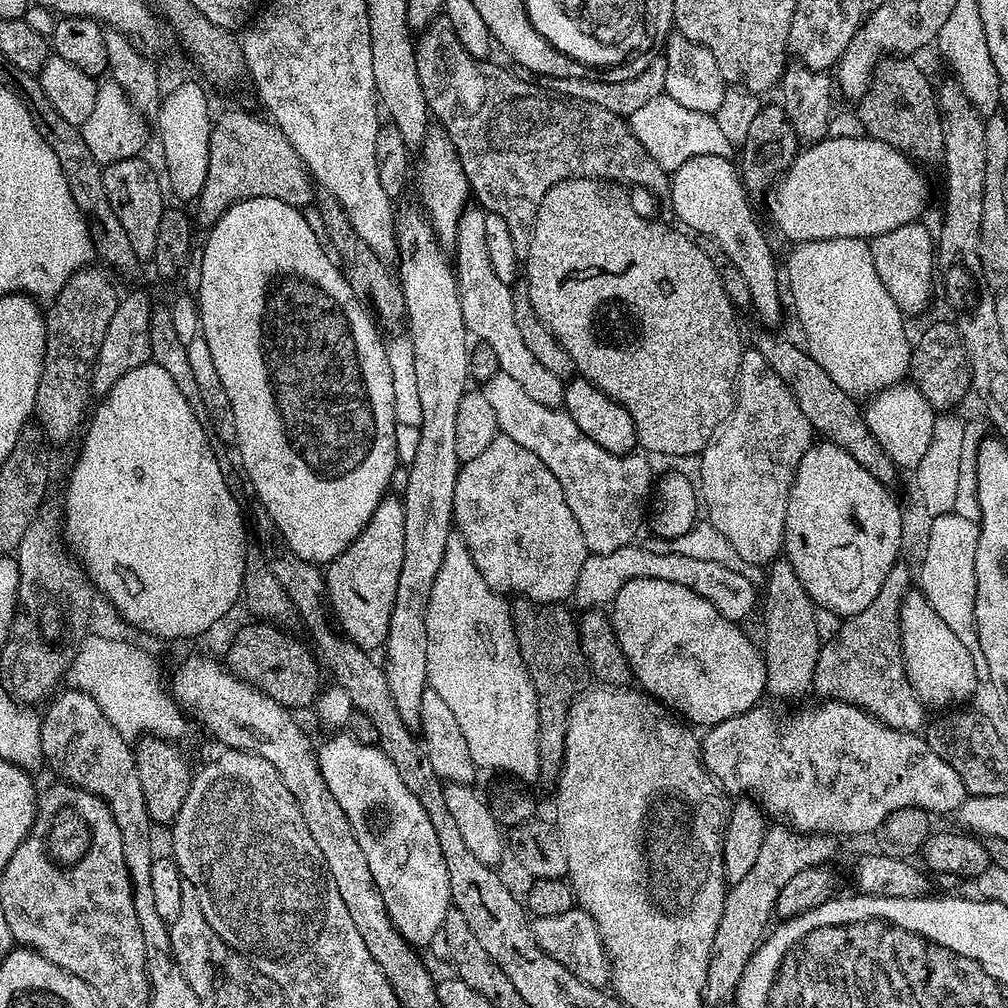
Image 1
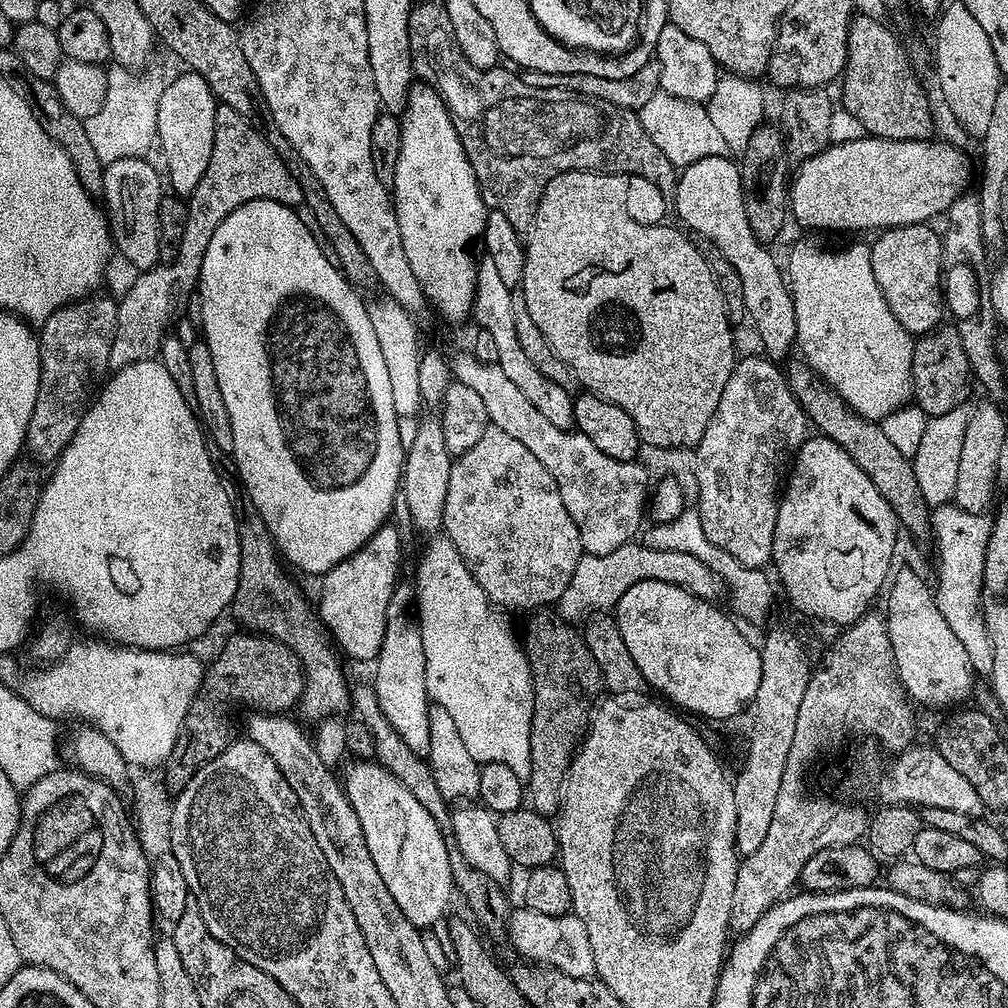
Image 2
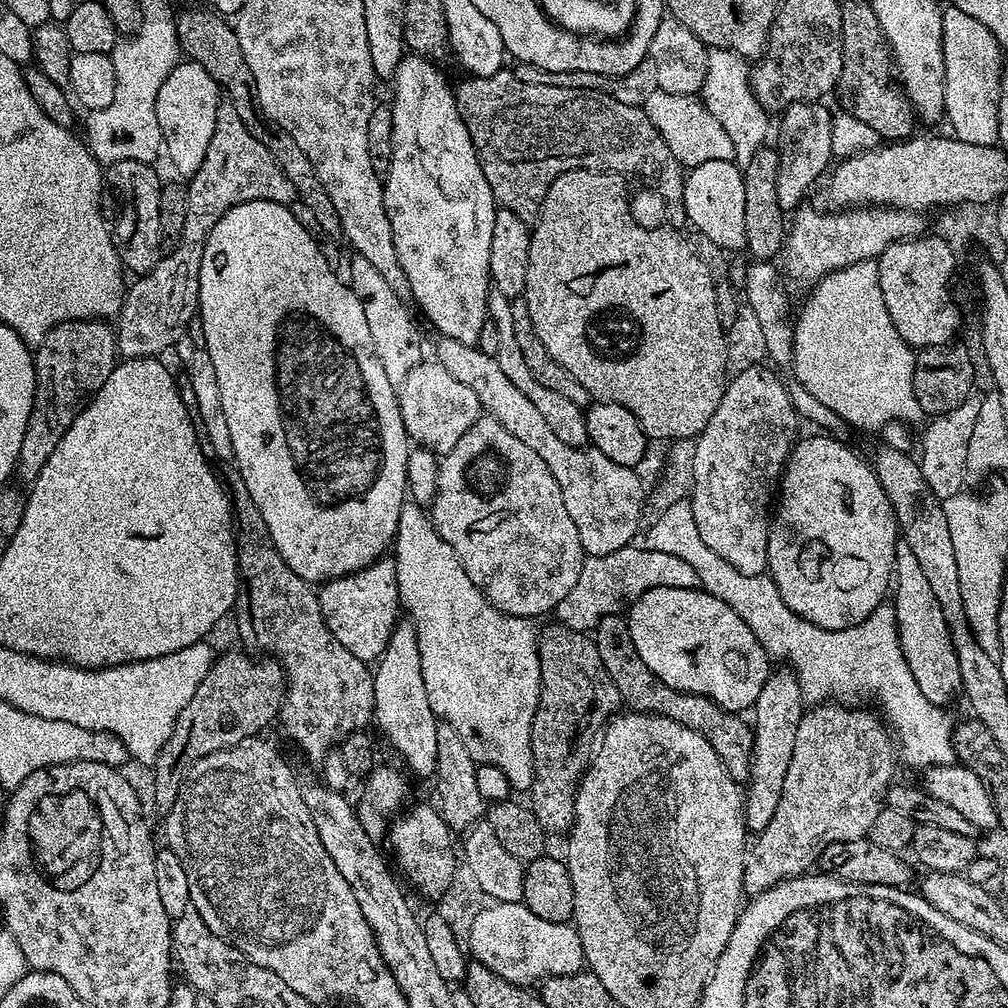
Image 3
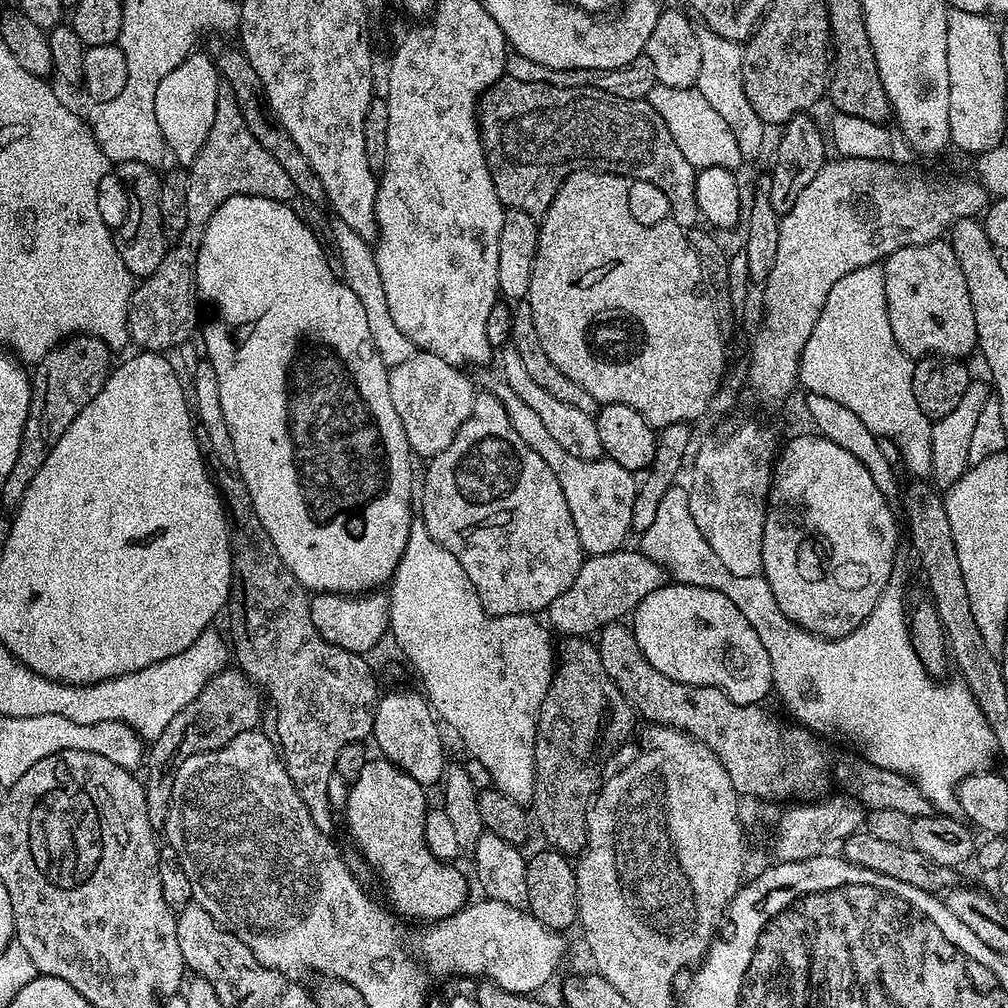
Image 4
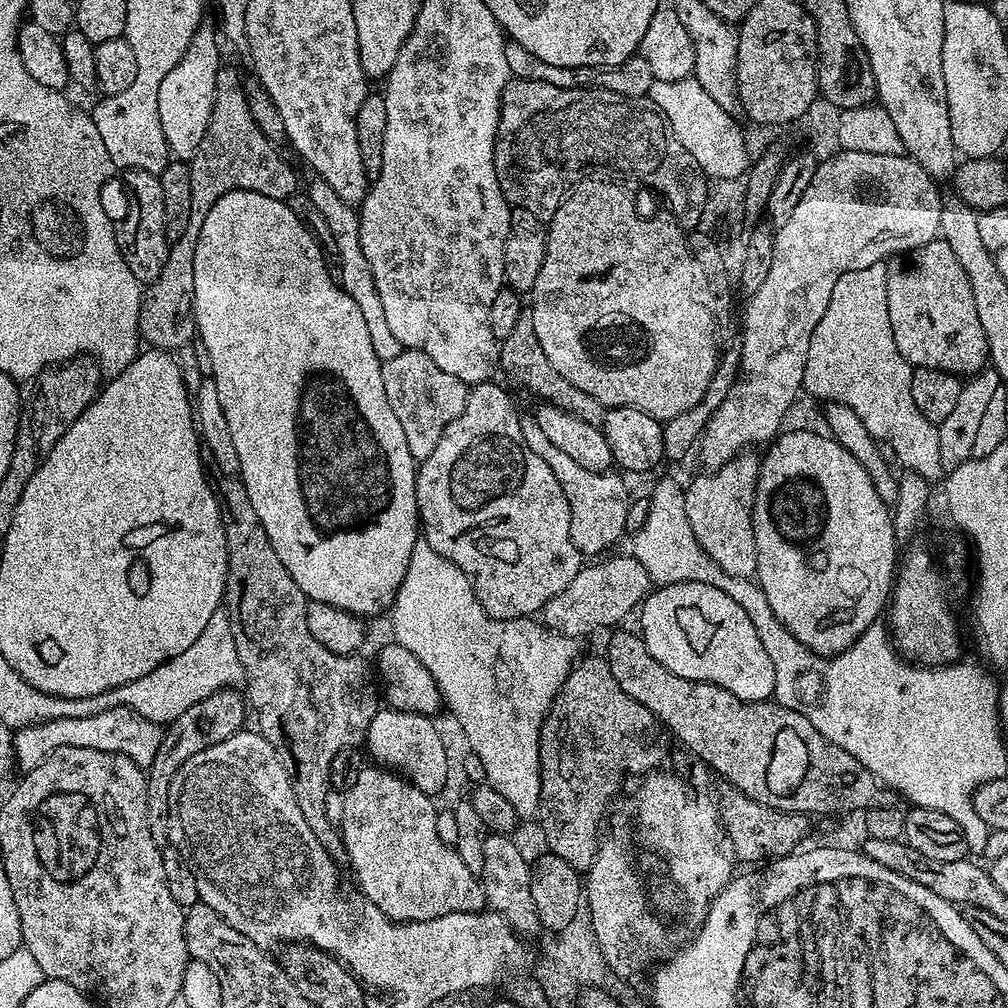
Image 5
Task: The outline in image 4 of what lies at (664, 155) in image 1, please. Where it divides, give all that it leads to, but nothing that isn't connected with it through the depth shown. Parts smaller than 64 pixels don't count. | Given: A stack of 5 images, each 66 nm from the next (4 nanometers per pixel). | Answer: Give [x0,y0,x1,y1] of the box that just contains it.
[646,83,745,170]

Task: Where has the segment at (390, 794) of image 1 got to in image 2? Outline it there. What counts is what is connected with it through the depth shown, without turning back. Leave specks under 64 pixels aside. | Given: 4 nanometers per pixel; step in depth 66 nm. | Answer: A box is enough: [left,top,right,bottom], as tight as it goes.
[342,760,454,930]

